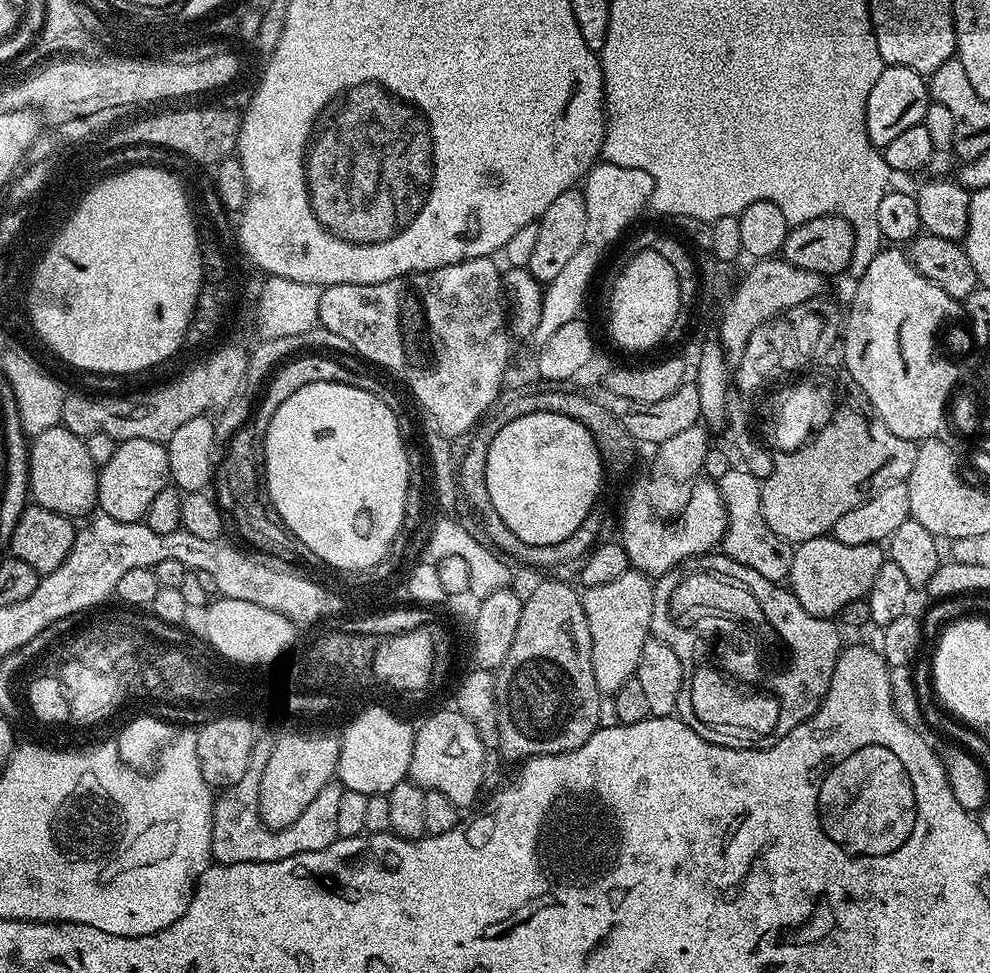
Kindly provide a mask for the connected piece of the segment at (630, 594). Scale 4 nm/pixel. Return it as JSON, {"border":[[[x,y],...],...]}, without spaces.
{"border":[[[629,570],[619,578],[614,578],[614,582],[583,589],[586,621],[590,626],[594,682],[601,694],[617,692],[627,680],[635,677],[642,646],[646,646],[650,639],[652,607],[658,596],[657,593],[652,593],[653,581],[645,576],[635,570]]]}

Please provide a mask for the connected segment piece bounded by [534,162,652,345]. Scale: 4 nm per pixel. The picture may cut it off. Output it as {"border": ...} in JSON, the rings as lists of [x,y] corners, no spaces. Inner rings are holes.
{"border":[[[597,162],[587,169],[582,180],[582,191],[586,198],[586,238],[582,238],[582,246],[578,246],[574,258],[570,258],[570,262],[566,267],[549,284],[543,285],[542,318],[538,318],[538,326],[534,333],[534,340],[536,340],[537,345],[544,344],[546,338],[553,336],[561,326],[566,326],[566,322],[577,319],[583,313],[580,311],[584,308],[584,299],[588,296],[588,287],[591,286],[592,279],[596,276],[596,267],[599,266],[604,251],[627,230],[628,223],[643,208],[647,209],[649,207],[652,199],[652,179],[650,174],[646,174],[646,170],[638,170],[630,166],[618,166],[607,162]]]}

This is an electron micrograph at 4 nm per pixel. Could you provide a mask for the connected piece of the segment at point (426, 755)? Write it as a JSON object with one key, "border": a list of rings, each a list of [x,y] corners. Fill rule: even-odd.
{"border":[[[437,710],[433,720],[421,719],[415,729],[414,754],[410,754],[408,779],[423,788],[425,792],[446,794],[454,806],[461,810],[468,807],[480,796],[484,784],[484,755],[486,749],[474,722],[455,710]]]}

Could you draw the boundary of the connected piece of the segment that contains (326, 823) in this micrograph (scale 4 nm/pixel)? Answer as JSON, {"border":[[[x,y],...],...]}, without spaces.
{"border":[[[257,743],[252,751],[250,766],[238,782],[223,789],[212,805],[212,860],[217,864],[238,862],[278,862],[282,858],[294,858],[294,854],[306,854],[314,850],[326,850],[326,846],[338,839],[338,809],[344,793],[344,785],[333,782],[320,791],[318,798],[298,814],[294,822],[285,828],[267,828],[260,817],[258,790],[262,782],[262,770],[266,770],[269,745]]]}

